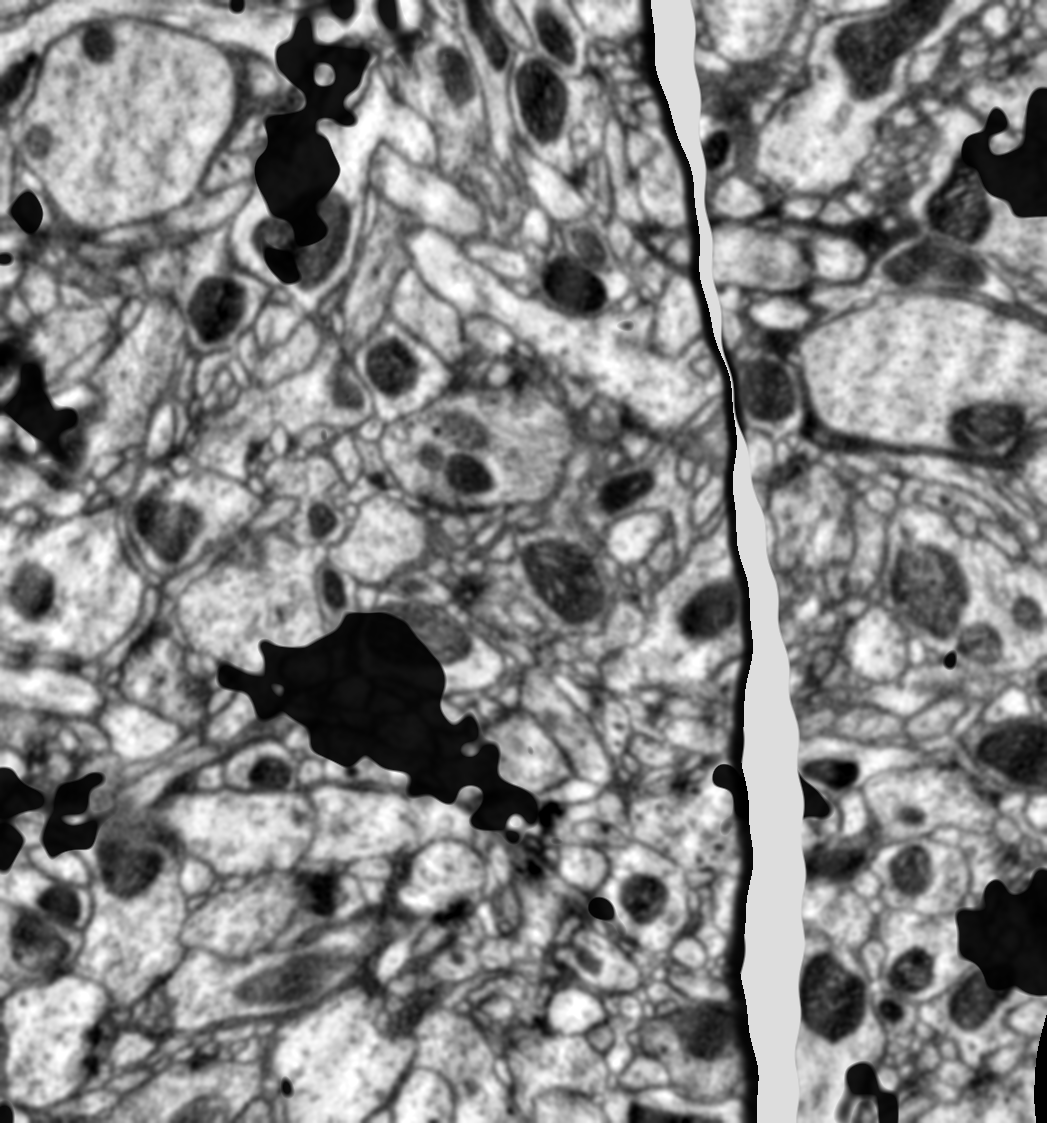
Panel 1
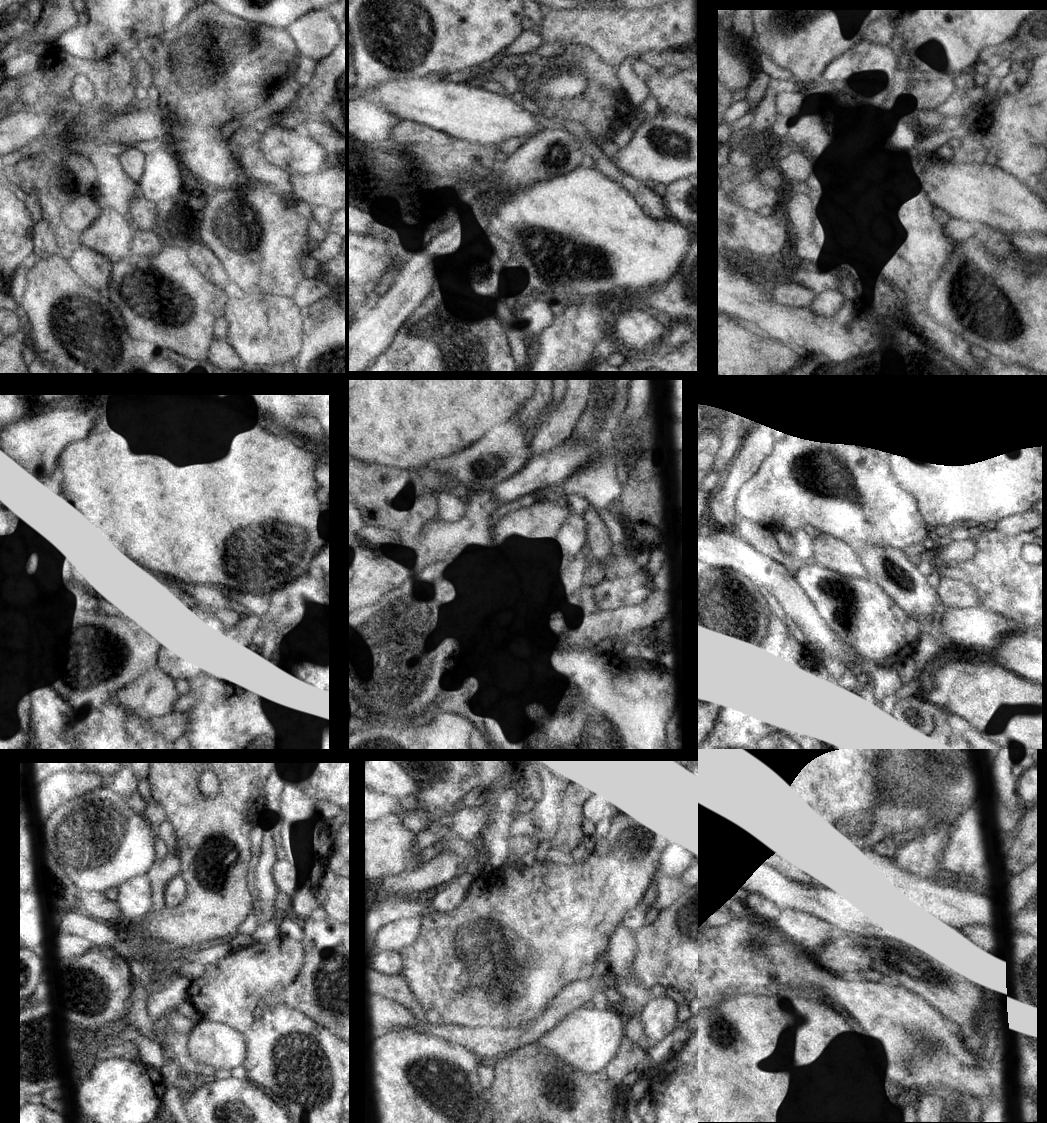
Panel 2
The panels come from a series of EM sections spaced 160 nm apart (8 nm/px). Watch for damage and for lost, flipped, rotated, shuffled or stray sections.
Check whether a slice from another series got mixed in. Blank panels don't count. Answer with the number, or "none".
none

